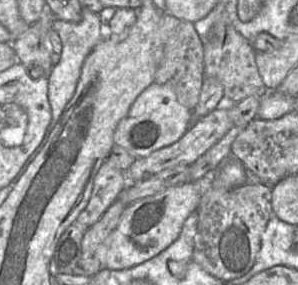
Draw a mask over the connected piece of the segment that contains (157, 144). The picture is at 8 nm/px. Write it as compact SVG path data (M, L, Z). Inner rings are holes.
M154 82L136 98L128 114L118 124L114 144L136 158L147 156L177 142L185 135L192 125L191 111L179 102L171 88Z

